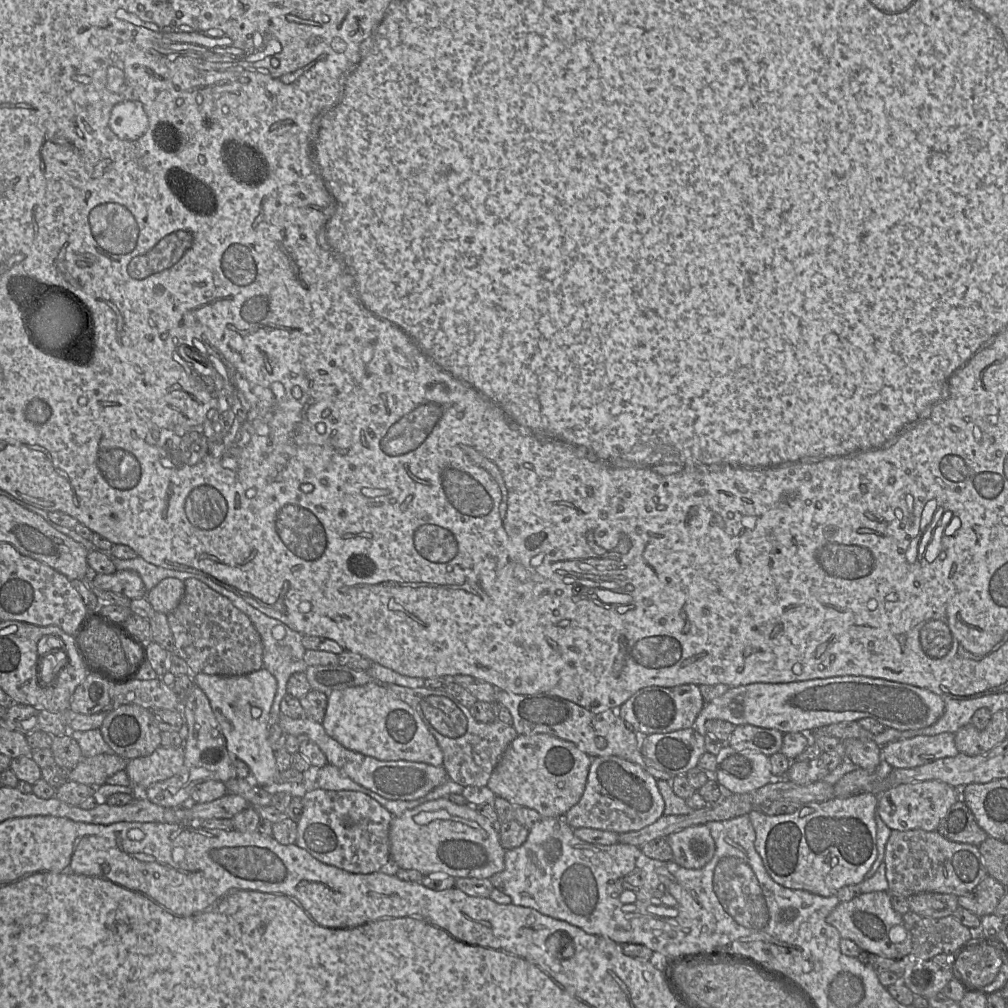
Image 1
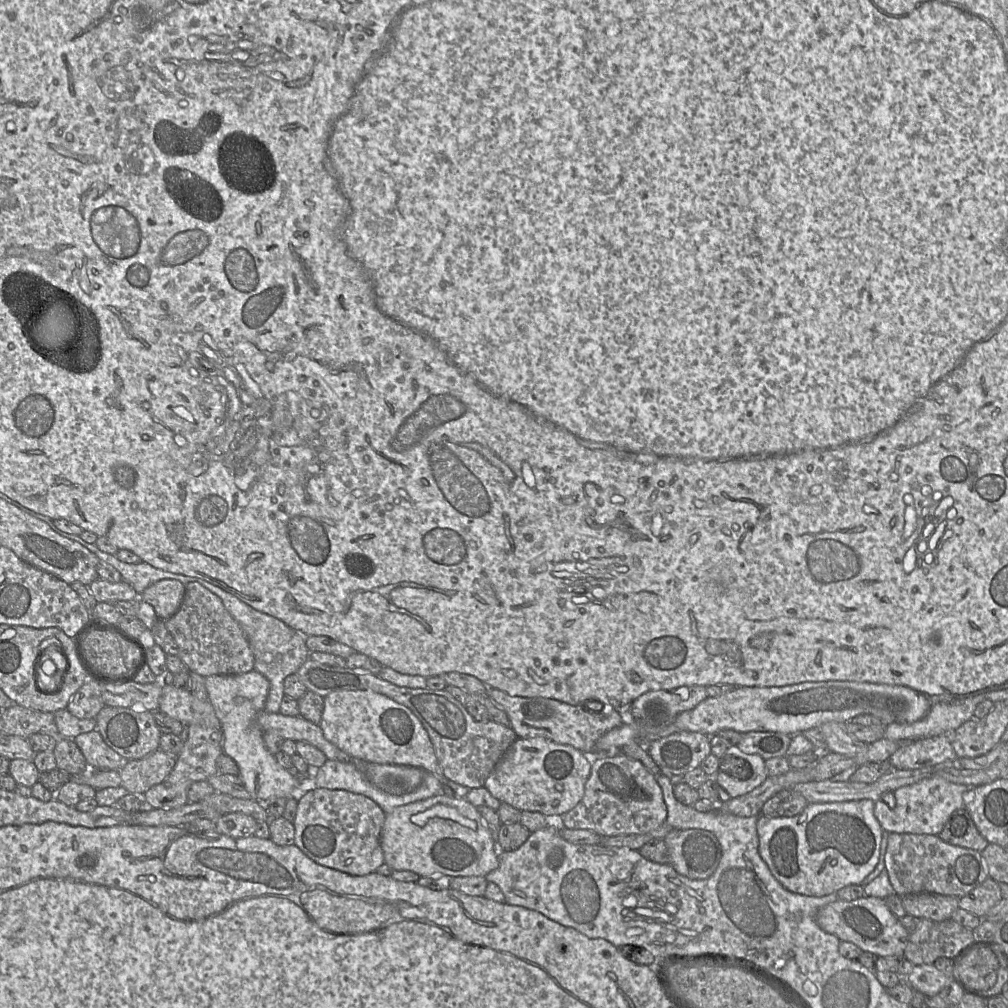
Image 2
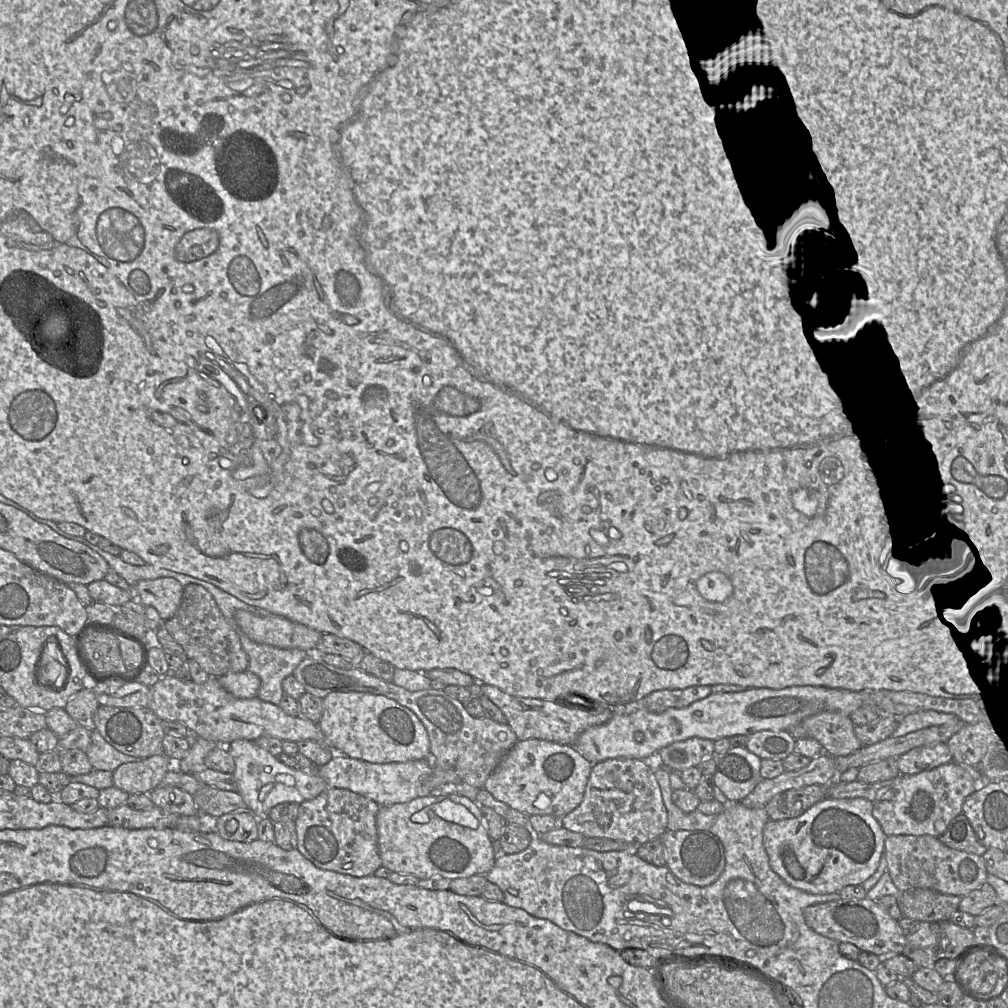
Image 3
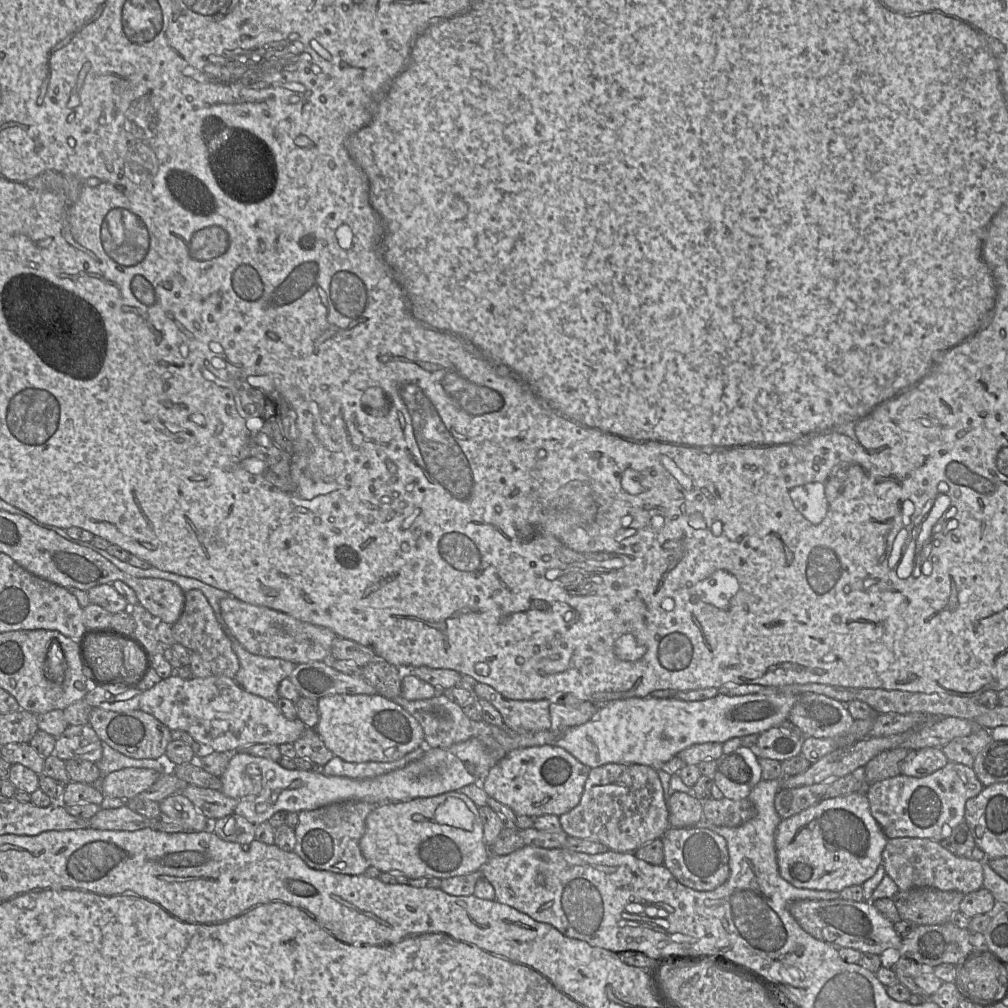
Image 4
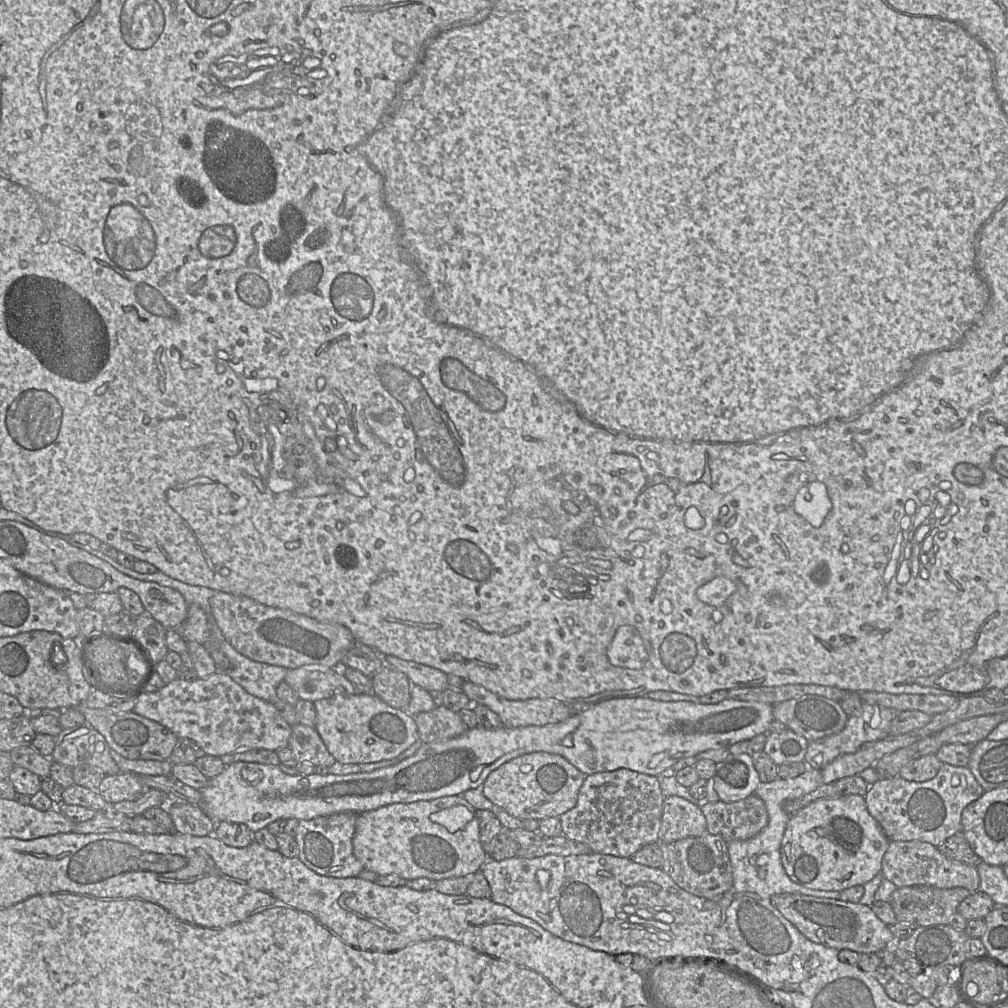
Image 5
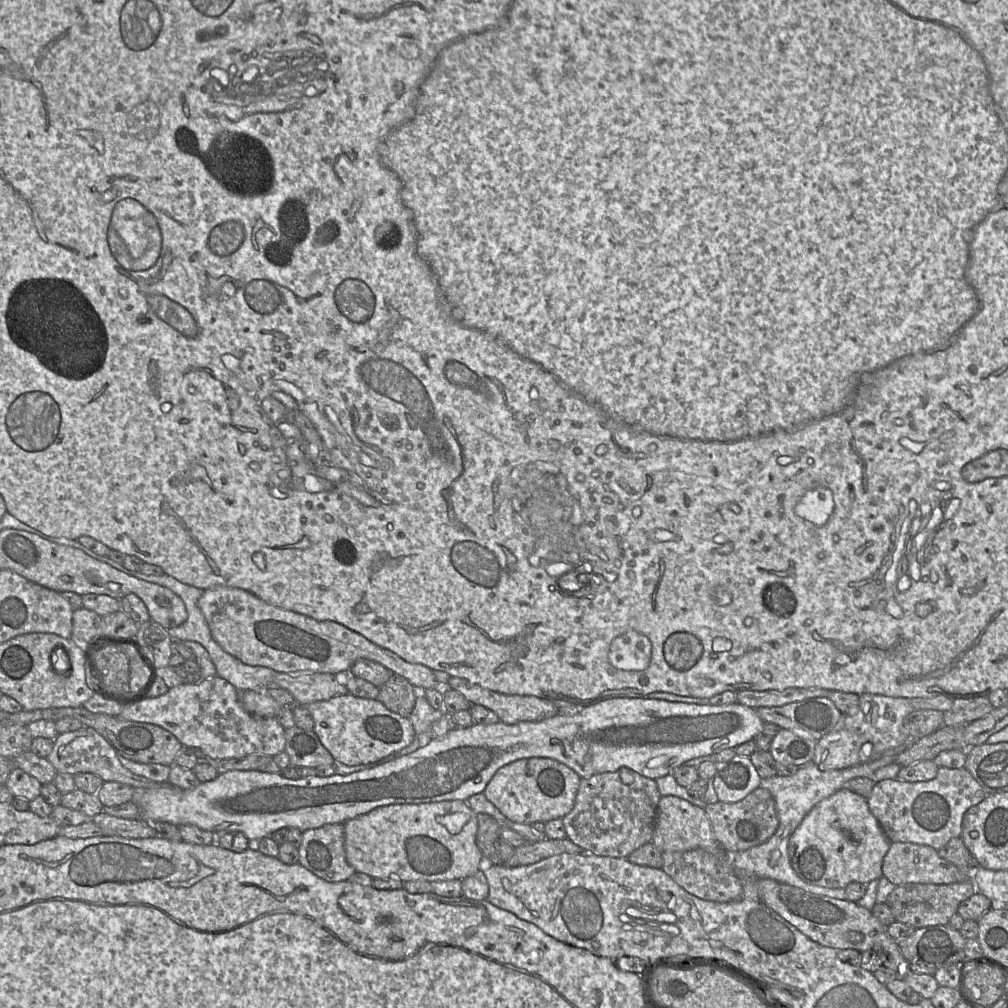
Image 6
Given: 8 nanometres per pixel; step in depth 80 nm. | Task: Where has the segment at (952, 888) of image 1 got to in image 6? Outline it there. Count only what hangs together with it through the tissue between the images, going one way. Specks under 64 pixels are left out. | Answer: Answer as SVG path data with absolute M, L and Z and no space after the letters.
M892 842L882 864L883 877L895 886L904 884L952 884L971 878L972 873L941 858L934 848L914 843Z

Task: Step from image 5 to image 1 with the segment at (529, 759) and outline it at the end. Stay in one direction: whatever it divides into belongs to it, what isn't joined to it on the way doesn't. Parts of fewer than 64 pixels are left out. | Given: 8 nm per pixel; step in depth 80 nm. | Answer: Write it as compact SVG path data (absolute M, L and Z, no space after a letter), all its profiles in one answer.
M544 733L517 735L502 754L486 786L513 806L534 809L542 818L561 817L583 795L591 761L572 742Z

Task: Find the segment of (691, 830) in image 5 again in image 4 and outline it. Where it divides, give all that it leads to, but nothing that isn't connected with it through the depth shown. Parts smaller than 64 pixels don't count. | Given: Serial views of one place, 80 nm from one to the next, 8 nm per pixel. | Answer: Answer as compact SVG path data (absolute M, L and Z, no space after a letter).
M671 792L667 799L669 826L691 828L703 819L702 801L684 792Z

